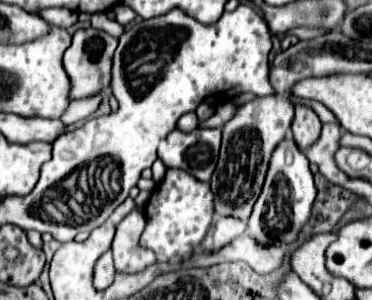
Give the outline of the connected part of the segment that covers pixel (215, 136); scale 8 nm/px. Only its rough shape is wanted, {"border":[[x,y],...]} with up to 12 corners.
{"border":[[174,129],[160,141],[158,159],[210,181],[220,129]]}

